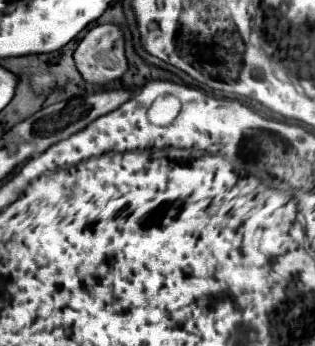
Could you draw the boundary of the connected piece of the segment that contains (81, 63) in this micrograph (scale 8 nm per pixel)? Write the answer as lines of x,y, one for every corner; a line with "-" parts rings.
117,24
91,28
75,50
75,64
91,84
107,84
127,70
125,36

